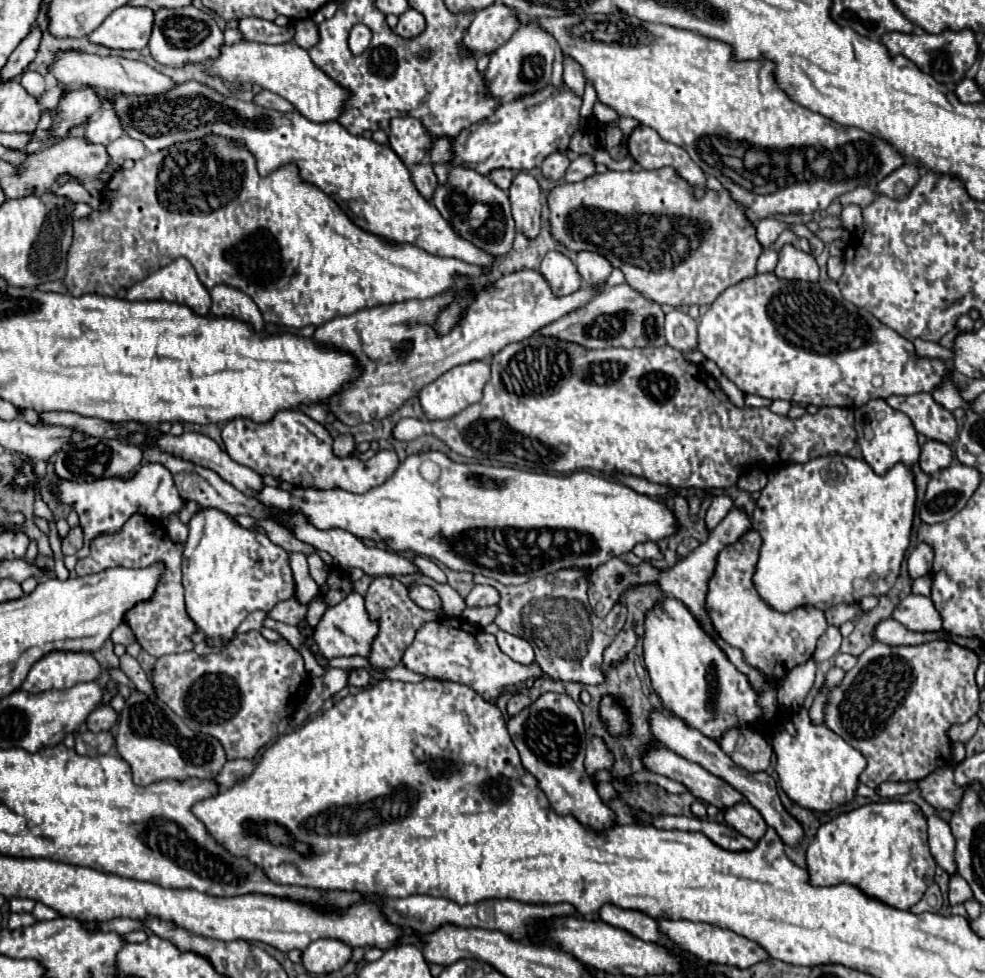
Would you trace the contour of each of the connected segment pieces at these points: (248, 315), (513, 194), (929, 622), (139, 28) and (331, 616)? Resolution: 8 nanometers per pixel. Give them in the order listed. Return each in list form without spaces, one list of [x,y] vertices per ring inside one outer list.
[[[214,285],[210,289],[210,297],[212,297],[210,315],[232,315],[232,317],[252,323],[256,331],[264,329],[264,319],[262,319],[260,309],[240,289],[234,289],[230,285]]]
[[[520,171],[508,189],[512,217],[516,229],[522,231],[526,237],[536,237],[540,233],[540,211],[542,211],[542,191],[538,181],[530,175]]]
[[[908,595],[894,609],[894,619],[900,621],[910,631],[940,631],[942,617],[936,611],[930,597]]]
[[[122,5],[90,33],[90,41],[110,49],[144,49],[154,25],[154,11],[148,7]]]
[[[352,591],[348,593],[338,605],[332,605],[324,611],[318,625],[314,627],[312,639],[318,645],[318,651],[326,657],[348,657],[348,655],[362,655],[368,657],[368,647],[372,645],[372,639],[376,637],[376,623],[368,619],[368,613],[364,611],[364,599],[360,593]]]

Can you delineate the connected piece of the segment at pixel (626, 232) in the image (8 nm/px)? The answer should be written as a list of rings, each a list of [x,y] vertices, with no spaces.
[[[672,167],[656,171],[606,171],[594,173],[578,183],[560,183],[548,193],[548,215],[552,235],[570,251],[594,251],[622,269],[626,283],[660,305],[684,309],[690,305],[710,305],[724,287],[756,275],[756,261],[764,251],[756,239],[756,229],[746,217],[746,207],[730,197],[726,189],[706,189],[704,197],[694,197],[694,189]]]

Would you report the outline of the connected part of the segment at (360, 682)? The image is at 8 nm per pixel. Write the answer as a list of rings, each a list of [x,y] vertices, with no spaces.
[[[352,669],[350,679],[348,679],[348,683],[354,685],[354,687],[366,687],[368,681],[370,681],[370,675],[364,669]]]

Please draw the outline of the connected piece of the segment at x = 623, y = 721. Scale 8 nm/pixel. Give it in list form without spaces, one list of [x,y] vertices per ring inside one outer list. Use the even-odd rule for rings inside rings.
[[[604,697],[600,703],[600,717],[602,721],[608,725],[608,731],[612,735],[622,735],[630,731],[630,723],[628,723],[628,715],[624,711],[624,707],[614,705],[612,697]]]

